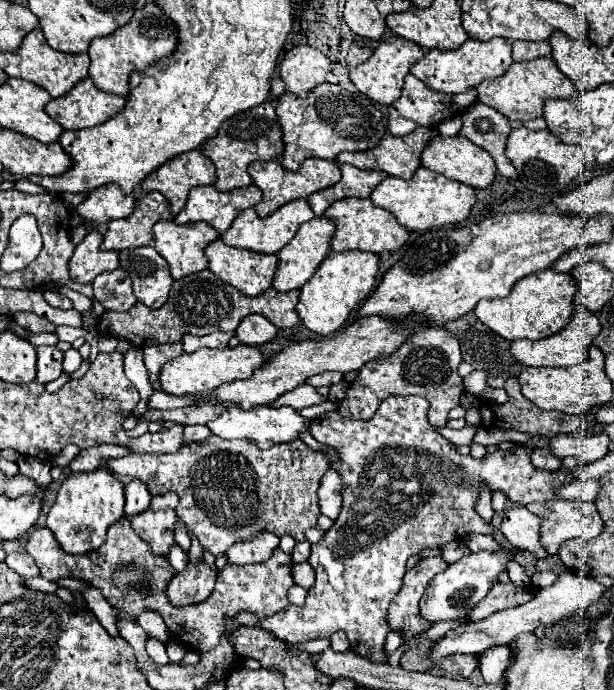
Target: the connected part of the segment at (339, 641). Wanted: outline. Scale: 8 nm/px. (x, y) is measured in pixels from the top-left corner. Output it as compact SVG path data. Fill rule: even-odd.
M335 632L335 634L331 636L331 648L333 648L335 652L345 652L345 650L349 650L349 640L347 640L347 636L345 636L343 632Z

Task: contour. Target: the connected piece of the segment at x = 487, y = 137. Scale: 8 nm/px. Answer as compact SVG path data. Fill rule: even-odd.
M475 102L463 112L463 128L459 130L459 136L487 150L495 160L497 172L501 176L515 178L517 172L513 170L513 164L505 158L505 140L509 132L509 120L505 120L505 116L491 106Z

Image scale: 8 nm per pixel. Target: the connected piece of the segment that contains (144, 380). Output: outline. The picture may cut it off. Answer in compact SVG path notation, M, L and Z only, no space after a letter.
M139 348L129 350L129 354L125 356L125 374L135 384L135 388L139 390L140 401L133 413L143 414L147 410L147 400L149 394L153 394L153 388L151 388L149 374L147 374L147 368L143 364L143 354Z

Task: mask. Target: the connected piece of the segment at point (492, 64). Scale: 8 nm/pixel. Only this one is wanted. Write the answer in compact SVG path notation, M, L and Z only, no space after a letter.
M493 38L493 42L467 40L457 50L429 50L411 68L411 74L421 78L421 82L425 86L429 86L431 90L445 92L445 94L459 94L459 92L465 92L469 88L479 86L483 80L493 80L493 78L503 76L511 64L513 64L511 44L505 42L503 38Z

